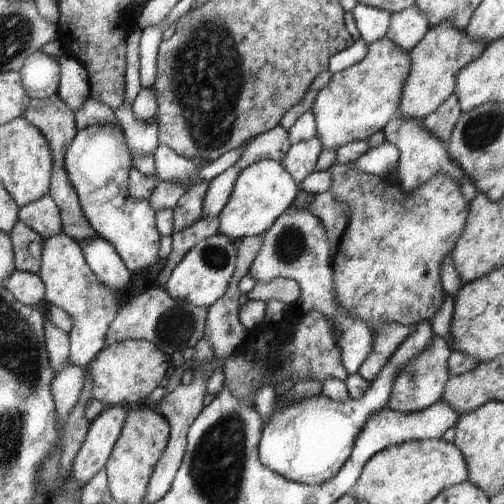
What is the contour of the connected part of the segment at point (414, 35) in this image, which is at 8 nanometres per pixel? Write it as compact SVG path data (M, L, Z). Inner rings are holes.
M415 5L411 8L392 13L386 37L396 43L401 50L412 51L431 28L426 14Z

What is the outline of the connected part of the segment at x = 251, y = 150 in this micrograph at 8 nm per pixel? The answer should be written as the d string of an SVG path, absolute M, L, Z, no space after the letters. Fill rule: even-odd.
M276 126L273 130L255 137L244 151L241 151L237 166L242 171L255 163L271 159L282 163L292 144L286 129Z

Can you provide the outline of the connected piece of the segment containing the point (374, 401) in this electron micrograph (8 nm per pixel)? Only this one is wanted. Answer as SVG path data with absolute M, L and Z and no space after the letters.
M429 322L417 323L416 326L416 332L402 342L362 399L350 398L344 403L333 402L320 394L310 399L302 399L284 410L276 410L276 414L261 431L261 464L286 481L308 487L332 481L353 454L358 436L370 418L389 408L399 373L433 344L435 336Z

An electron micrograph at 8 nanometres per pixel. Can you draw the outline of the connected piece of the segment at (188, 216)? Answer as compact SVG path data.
M198 181L184 194L175 209L175 228L178 231L189 228L203 218L203 203L211 181Z

